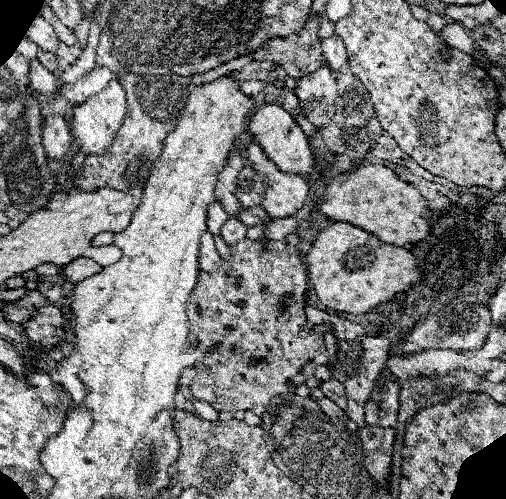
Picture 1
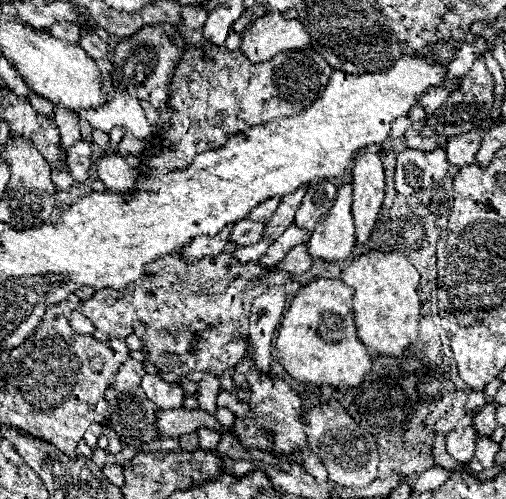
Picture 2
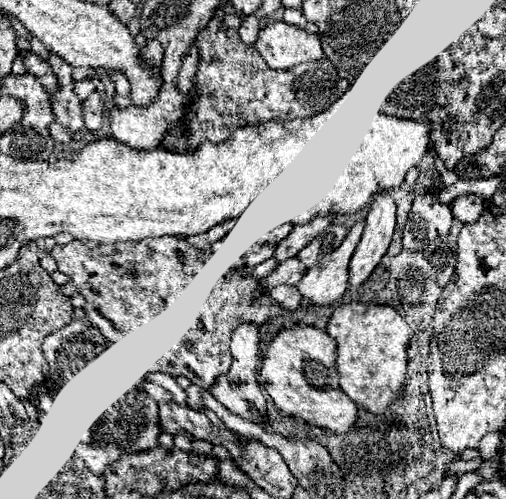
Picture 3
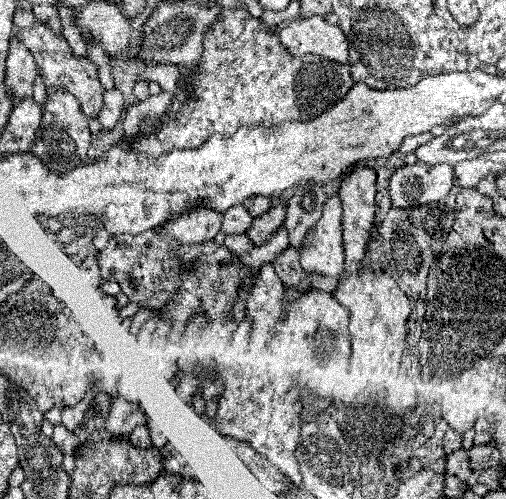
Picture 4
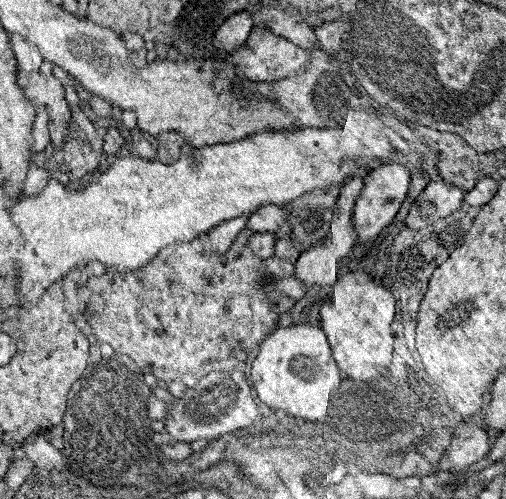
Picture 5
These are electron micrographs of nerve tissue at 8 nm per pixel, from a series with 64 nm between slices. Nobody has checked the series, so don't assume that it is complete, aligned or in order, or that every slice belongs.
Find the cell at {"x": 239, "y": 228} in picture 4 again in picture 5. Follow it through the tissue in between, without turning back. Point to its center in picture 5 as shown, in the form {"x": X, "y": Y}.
{"x": 264, "y": 245}

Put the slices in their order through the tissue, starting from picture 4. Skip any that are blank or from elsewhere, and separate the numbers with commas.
4, 2, 3, 1, 5

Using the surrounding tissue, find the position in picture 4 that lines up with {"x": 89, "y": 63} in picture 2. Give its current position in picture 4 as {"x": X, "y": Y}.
{"x": 131, "y": 26}

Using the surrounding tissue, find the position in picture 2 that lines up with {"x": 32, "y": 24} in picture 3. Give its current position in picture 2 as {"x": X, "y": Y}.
{"x": 13, "y": 69}

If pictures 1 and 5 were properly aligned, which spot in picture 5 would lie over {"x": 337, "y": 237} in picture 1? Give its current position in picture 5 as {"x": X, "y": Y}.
{"x": 309, "y": 339}

